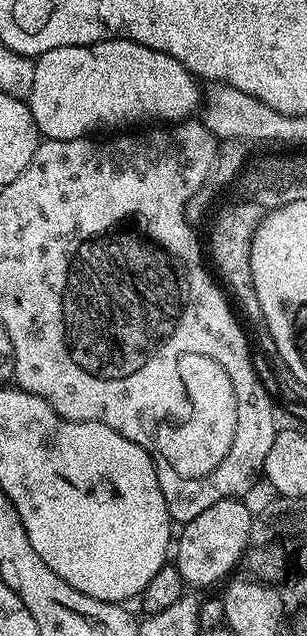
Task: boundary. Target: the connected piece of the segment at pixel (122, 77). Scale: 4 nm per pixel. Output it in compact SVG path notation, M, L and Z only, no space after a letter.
M109 39L99 41L93 45L75 45L74 47L54 47L54 51L46 51L35 58L34 81L33 87L27 95L28 106L34 115L34 123L38 127L41 138L49 141L65 141L66 139L78 139L89 135L96 135L99 129L116 129L112 131L128 131L145 117L146 120L152 121L148 123L179 123L185 119L191 118L192 113L201 108L202 105L202 89L199 89L197 78L193 77L192 72L186 67L182 67L182 63L178 63L178 59L174 59L169 53L162 51L154 51L150 47L146 47L137 41L125 41L123 39Z

